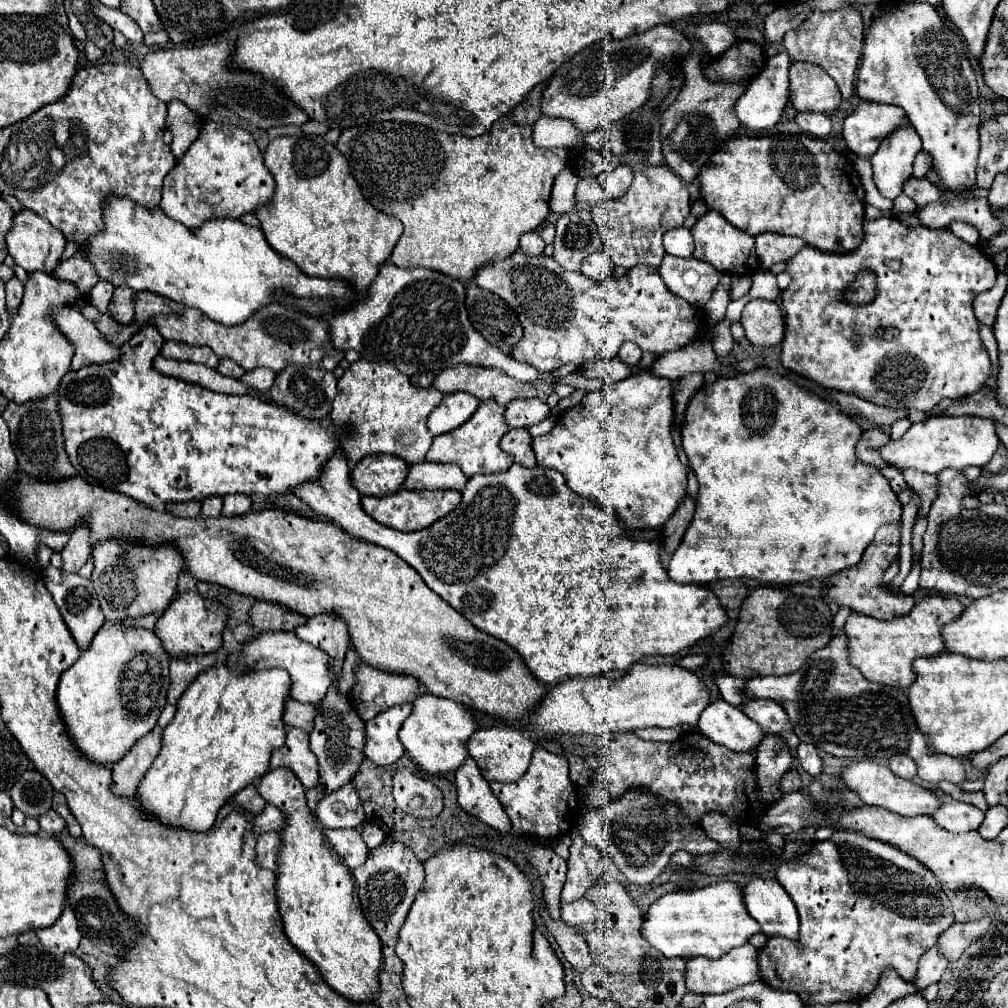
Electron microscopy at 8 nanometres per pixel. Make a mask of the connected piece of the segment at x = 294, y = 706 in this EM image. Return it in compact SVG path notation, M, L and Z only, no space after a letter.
M286 699L286 705L284 705L284 723L288 727L300 727L304 731L312 731L314 727L314 715L316 715L316 709L314 705L310 703L298 703L294 699Z

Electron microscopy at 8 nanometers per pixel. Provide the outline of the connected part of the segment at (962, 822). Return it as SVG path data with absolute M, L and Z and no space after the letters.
M924 785L924 787L938 795L940 807L938 807L938 811L934 811L932 819L942 829L946 829L950 833L968 833L982 825L984 811L976 809L974 805L968 805L968 803L962 803L962 801L956 801L952 797L944 795L942 789L936 785Z

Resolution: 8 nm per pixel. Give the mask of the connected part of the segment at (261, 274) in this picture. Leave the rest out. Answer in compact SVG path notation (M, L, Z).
M114 195L114 199L106 199L106 207L102 207L102 213L102 217L106 219L106 227L80 245L86 259L94 263L100 281L108 281L114 287L124 285L132 287L134 291L158 293L184 307L194 307L208 319L224 325L244 323L258 307L272 303L272 295L276 289L296 297L334 299L342 299L352 293L350 287L338 279L318 279L304 275L292 261L276 253L268 245L264 233L258 227L244 225L238 219L210 219L210 223L204 223L202 227L198 227L198 231L190 231L188 227L182 227L182 223L174 223L174 219L162 215L160 207L138 207L136 203L130 203L130 199L122 199L118 195Z

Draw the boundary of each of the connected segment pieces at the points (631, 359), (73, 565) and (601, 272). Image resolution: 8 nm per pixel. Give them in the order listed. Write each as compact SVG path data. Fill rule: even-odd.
M624 343L622 345L622 349L620 349L620 355L618 355L626 365L630 365L630 367L634 367L638 361L640 361L640 357L642 357L642 351L640 351L640 347L638 345L634 345L634 343Z
M78 525L78 529L70 533L70 541L60 555L62 555L60 571L76 573L90 559L90 531L84 525Z
M596 251L582 261L582 273L586 277L590 277L592 281L602 281L602 279L610 277L612 269L614 269L614 265L604 251Z

